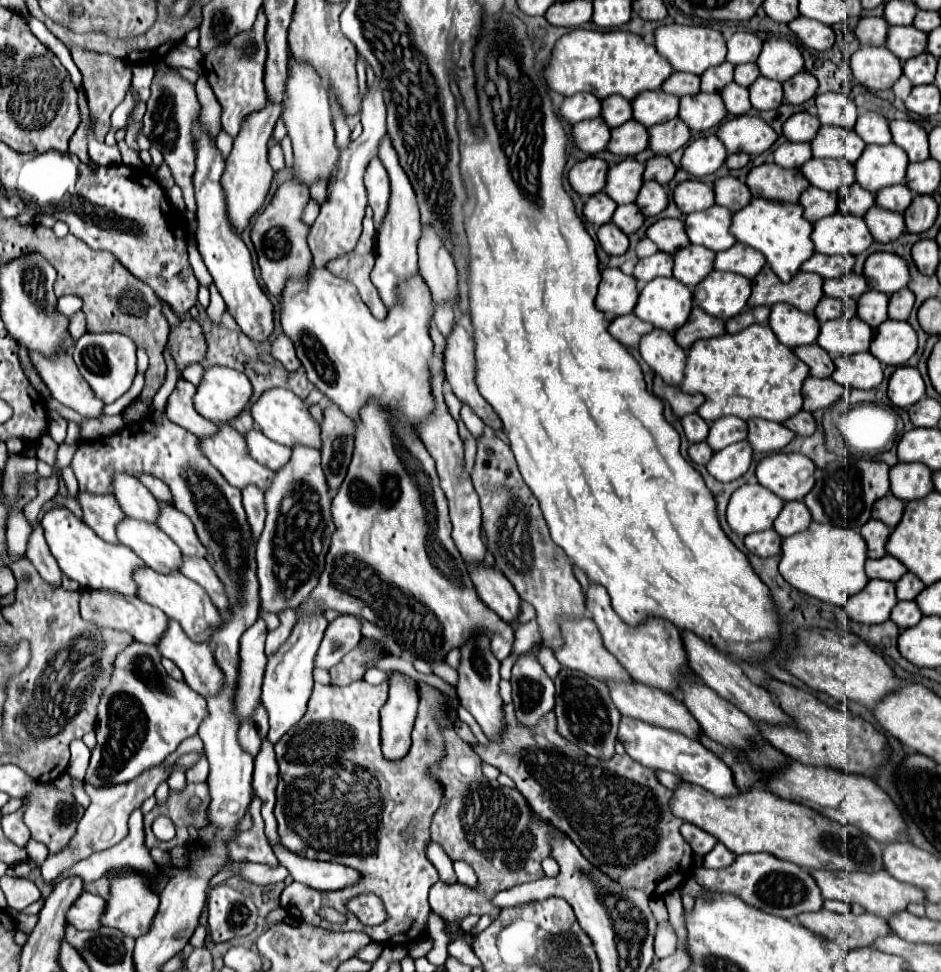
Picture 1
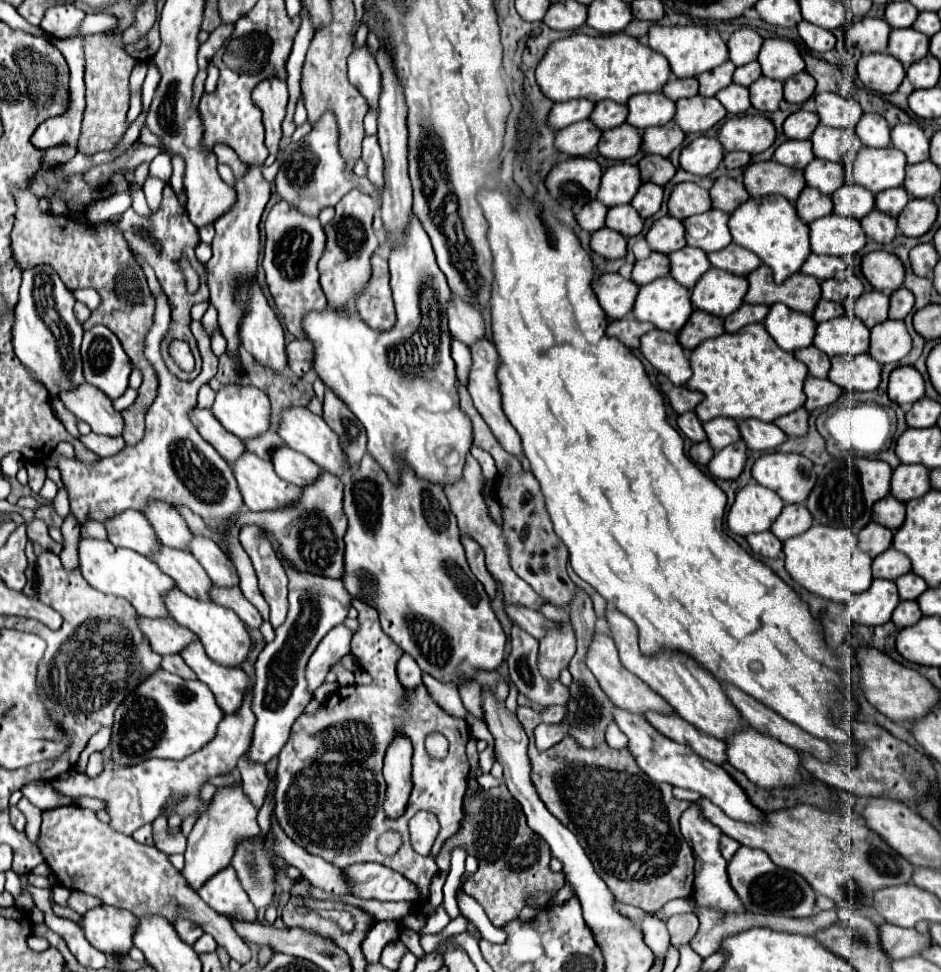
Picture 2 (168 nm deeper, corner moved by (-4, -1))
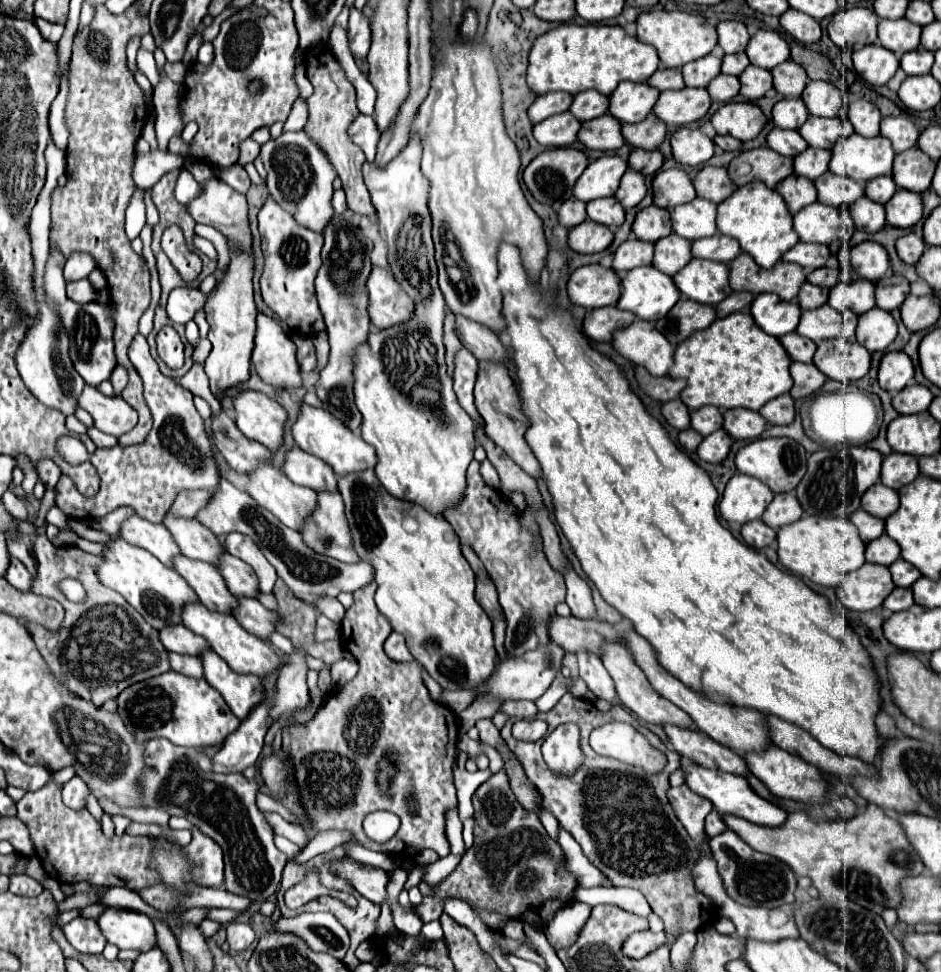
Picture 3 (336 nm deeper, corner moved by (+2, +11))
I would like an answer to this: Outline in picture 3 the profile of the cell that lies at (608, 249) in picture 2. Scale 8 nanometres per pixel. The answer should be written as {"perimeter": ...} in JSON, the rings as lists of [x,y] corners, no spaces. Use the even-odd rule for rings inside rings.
{"perimeter":[[[583,221],[569,233],[569,247],[577,253],[605,251],[611,245],[611,241],[613,233],[603,225],[595,225],[595,221]]]}

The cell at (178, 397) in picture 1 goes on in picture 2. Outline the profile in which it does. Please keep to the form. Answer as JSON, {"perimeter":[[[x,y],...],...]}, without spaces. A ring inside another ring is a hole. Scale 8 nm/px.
{"perimeter":[[[195,409],[191,413],[191,421],[197,425],[197,431],[201,433],[201,437],[205,441],[209,441],[227,463],[237,461],[247,451],[245,443],[237,435],[229,433],[217,421],[217,417],[211,411],[207,411],[207,409]]]}

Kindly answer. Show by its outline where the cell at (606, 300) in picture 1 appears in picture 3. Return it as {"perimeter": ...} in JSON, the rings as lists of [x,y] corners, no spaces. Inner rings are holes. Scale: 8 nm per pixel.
{"perimeter":[[[585,265],[573,271],[567,283],[567,293],[573,305],[597,309],[615,305],[621,297],[621,279],[613,269],[601,265]]]}

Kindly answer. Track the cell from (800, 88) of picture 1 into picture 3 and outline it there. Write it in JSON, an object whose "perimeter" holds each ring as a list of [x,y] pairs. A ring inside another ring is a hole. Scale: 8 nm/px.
{"perimeter":[[[791,59],[777,65],[771,73],[773,73],[773,87],[783,97],[799,97],[807,85],[805,69]]]}

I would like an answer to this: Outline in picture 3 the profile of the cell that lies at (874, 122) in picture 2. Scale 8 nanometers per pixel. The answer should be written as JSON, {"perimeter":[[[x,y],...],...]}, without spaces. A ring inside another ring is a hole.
{"perimeter":[[[855,99],[849,105],[849,119],[855,127],[855,133],[859,133],[863,137],[875,137],[875,135],[879,135],[879,123],[881,123],[883,115],[871,101]]]}

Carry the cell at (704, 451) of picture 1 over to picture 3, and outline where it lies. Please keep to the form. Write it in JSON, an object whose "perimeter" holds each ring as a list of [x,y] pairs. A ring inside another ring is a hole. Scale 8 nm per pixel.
{"perimeter":[[[685,429],[679,433],[679,443],[687,451],[695,451],[699,447],[699,441],[703,441],[703,435],[695,433],[695,429]]]}

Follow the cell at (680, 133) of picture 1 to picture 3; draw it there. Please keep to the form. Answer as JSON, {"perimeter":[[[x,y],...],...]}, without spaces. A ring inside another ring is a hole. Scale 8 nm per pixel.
{"perimeter":[[[653,113],[647,115],[647,119],[641,123],[623,125],[623,137],[627,139],[627,143],[645,151],[657,149],[663,143],[665,135],[667,135],[667,125],[659,121],[659,117],[655,117]]]}

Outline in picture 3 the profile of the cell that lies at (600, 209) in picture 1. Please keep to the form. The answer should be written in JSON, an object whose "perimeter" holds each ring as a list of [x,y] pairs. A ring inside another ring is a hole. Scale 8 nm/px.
{"perimeter":[[[567,199],[559,209],[559,221],[565,227],[575,227],[587,219],[587,203],[579,199]]]}

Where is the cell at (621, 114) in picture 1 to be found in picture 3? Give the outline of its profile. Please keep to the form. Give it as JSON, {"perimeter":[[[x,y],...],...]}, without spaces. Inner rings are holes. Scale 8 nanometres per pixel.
{"perimeter":[[[583,91],[583,93],[575,95],[569,111],[579,121],[589,121],[589,119],[595,119],[599,115],[605,115],[607,105],[609,105],[609,97],[603,97],[601,93],[595,93],[595,91]]]}

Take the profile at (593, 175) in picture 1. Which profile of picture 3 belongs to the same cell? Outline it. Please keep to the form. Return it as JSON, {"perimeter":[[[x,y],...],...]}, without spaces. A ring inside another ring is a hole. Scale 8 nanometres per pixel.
{"perimeter":[[[559,147],[559,149],[549,149],[543,151],[541,155],[537,155],[529,167],[523,173],[525,185],[531,191],[531,195],[539,201],[539,203],[547,203],[553,209],[559,209],[559,205],[563,205],[563,201],[573,197],[573,187],[575,181],[579,179],[579,175],[587,169],[589,161],[587,155],[579,149],[571,149],[571,147]]]}

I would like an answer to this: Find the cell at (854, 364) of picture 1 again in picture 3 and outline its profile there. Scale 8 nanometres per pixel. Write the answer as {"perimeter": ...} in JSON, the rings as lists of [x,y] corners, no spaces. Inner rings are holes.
{"perimeter":[[[827,339],[817,345],[813,363],[835,381],[857,381],[869,373],[871,353],[857,341]]]}

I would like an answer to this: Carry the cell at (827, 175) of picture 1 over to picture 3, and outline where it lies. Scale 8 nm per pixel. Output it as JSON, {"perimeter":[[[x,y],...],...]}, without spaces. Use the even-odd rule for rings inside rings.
{"perimeter":[[[809,147],[795,157],[795,173],[815,181],[817,177],[829,171],[829,163],[831,163],[831,151]]]}

